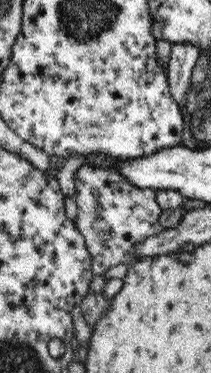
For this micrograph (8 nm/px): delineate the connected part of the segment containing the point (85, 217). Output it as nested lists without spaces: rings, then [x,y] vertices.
[[[112,163],[107,167],[83,165],[74,171],[74,200],[79,209],[75,226],[84,236],[95,275],[102,275],[122,263],[132,265],[132,261],[140,259],[135,255],[135,245],[164,230],[159,224],[163,209],[156,201],[157,192],[132,185],[120,170],[117,163]]]

